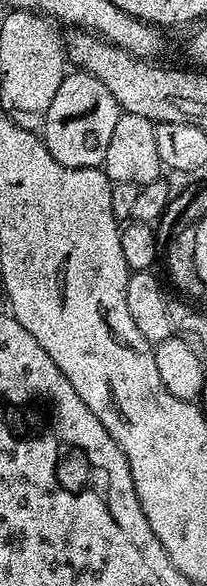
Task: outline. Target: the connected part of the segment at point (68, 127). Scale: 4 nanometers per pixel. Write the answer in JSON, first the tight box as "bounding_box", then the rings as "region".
{"bounding_box":[40,69,119,170],"region":[[[80,69],[67,73],[60,88],[56,88],[56,96],[52,96],[52,104],[48,104],[44,115],[46,127],[40,130],[40,134],[46,150],[52,152],[55,163],[60,166],[89,170],[101,167],[119,113],[116,96],[112,96],[112,92],[108,92],[108,88],[100,84],[96,76]]]}

